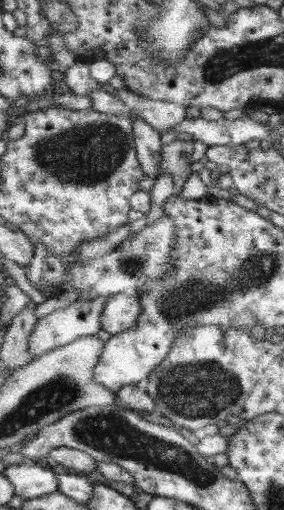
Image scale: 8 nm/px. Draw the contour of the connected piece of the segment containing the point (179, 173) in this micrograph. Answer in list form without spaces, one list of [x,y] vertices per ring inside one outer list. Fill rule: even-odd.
[[[174,140],[163,144],[161,148],[158,173],[173,176],[173,195],[175,196],[180,194],[188,177],[192,174],[191,156],[193,156],[193,140]]]

